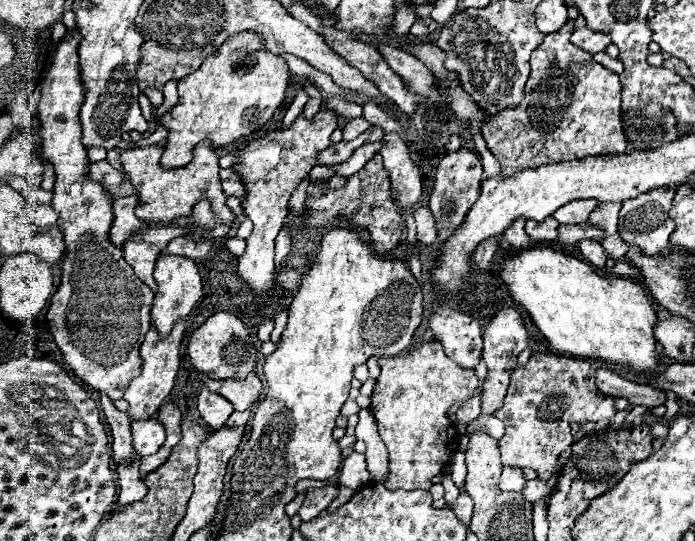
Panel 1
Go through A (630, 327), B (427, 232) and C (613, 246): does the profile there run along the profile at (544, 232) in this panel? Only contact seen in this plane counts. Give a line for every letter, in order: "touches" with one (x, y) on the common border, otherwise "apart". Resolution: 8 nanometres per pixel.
A: touches (543, 242)
B: apart
C: apart

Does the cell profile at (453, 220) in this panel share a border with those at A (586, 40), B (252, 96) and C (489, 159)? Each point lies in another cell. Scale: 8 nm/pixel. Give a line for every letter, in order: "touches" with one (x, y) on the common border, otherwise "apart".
A: apart
B: apart
C: touches (482, 164)

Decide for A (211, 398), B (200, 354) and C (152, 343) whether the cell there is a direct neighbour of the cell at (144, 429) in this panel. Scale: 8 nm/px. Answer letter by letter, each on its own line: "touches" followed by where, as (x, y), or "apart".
A: apart
B: apart
C: touches (143, 418)

